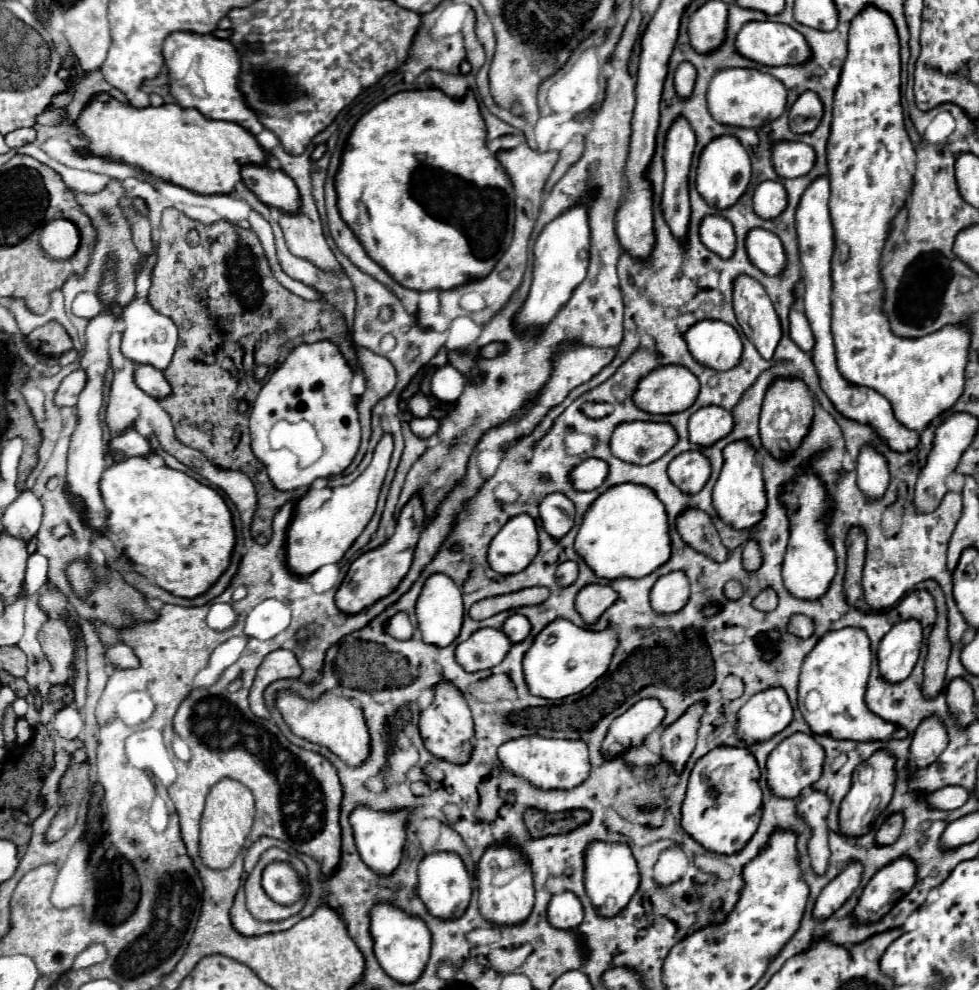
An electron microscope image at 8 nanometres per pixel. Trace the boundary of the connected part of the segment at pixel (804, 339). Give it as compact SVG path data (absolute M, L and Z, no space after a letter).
M791 309L789 311L789 335L791 339L803 349L803 351L811 351L813 345L815 345L815 339L813 339L813 333L811 333L811 327L809 327L809 321L803 313Z

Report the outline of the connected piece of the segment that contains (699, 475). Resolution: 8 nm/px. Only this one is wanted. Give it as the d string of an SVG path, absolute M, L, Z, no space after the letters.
M685 451L669 463L669 479L683 493L699 493L711 473L709 459L701 451Z

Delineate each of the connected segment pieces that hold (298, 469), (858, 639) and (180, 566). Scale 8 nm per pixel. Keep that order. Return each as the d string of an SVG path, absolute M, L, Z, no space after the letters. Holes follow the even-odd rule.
M313 343L301 345L289 353L285 363L271 375L269 383L263 385L249 419L251 427L251 441L253 453L265 465L267 475L275 489L279 491L293 491L301 485L311 485L319 477L331 477L343 473L353 461L359 449L359 421L357 421L357 407L355 395L351 393L349 385L353 379L353 371L345 363L341 351L329 343ZM279 421L299 423L307 421L317 431L317 437L323 443L323 453L311 465L303 465L301 457L291 453L291 447L277 441L273 437L273 427Z
M843 627L825 633L805 657L799 677L799 711L815 735L851 741L905 739L907 731L879 719L865 707L865 689L871 669L869 637L859 627Z
M137 455L123 461L113 461L113 465L107 467L101 475L99 491L105 509L109 511L109 519L105 519L109 533L119 539L125 555L137 567L141 567L155 585L177 597L197 597L205 593L227 569L235 545L235 531L231 523L231 513L223 497L213 487L203 485L193 477L165 465L153 467L147 457Z

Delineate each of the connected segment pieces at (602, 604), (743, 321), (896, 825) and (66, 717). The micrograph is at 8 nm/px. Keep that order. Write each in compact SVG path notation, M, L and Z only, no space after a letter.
M591 583L589 587L583 587L577 593L575 609L585 619L585 623L595 623L599 615L615 603L615 599L617 599L617 593L609 585Z
M739 275L733 281L733 311L735 311L735 317L737 317L745 337L757 347L757 351L761 353L763 359L771 359L775 353L775 347L781 339L781 323L779 323L779 317L773 309L771 299L767 297L763 285L757 283L749 275Z
M893 813L889 815L889 819L877 829L875 833L875 843L877 845L891 845L899 839L903 829L903 815L901 813Z
M73 703L55 713L55 717L51 721L51 729L53 729L53 733L57 733L65 739L75 739L79 735L79 731L83 729L83 721L81 721L79 713L75 711Z

